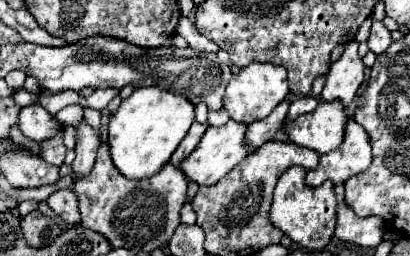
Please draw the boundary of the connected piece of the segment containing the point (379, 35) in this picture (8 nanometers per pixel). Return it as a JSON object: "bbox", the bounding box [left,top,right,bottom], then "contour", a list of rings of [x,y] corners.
{"bbox":[368,22,392,54],"contour":[[[374,22],[372,24],[372,34],[368,38],[368,46],[374,54],[382,54],[388,50],[388,46],[392,44],[392,36],[390,36],[390,30],[382,24],[382,22]]]}

